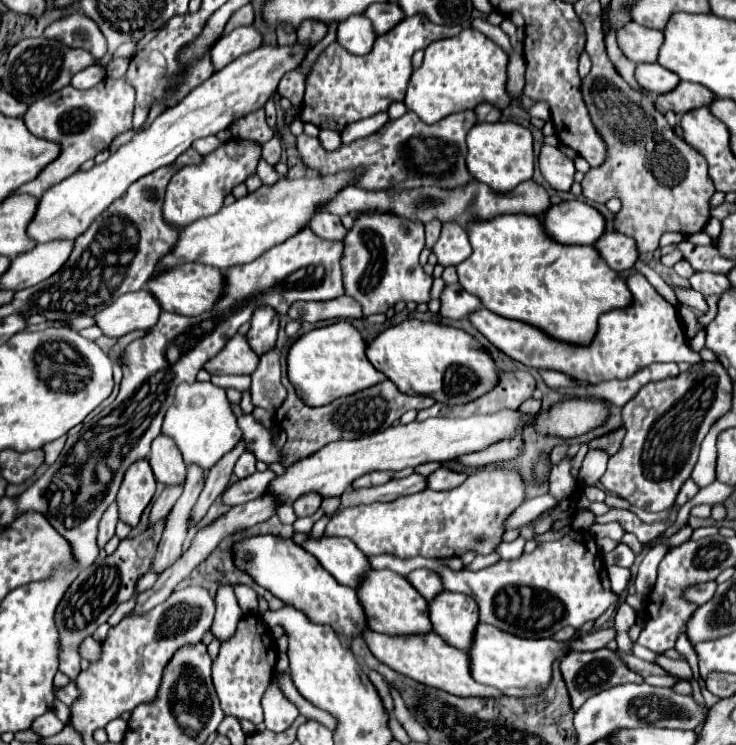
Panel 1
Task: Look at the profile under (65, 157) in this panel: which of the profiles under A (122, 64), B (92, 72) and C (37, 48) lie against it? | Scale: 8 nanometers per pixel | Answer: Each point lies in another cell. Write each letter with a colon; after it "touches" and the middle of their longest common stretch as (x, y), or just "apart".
A: touches (115, 79)
B: touches (88, 88)
C: touches (49, 94)

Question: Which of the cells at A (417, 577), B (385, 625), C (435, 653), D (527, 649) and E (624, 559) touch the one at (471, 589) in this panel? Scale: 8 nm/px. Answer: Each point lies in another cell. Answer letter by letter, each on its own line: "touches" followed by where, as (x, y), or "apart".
A: touches (431, 570)
B: touches (392, 571)
C: apart
D: touches (513, 633)
E: touches (604, 560)

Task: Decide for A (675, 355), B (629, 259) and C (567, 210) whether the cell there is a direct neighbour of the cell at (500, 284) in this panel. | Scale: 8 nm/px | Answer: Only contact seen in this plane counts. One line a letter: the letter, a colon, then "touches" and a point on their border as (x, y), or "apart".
A: touches (560, 338)
B: touches (604, 259)
C: touches (558, 239)

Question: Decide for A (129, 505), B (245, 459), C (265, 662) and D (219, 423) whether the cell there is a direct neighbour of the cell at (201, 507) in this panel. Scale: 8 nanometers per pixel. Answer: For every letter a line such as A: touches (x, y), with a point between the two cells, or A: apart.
A: apart
B: touches (237, 460)
C: apart
D: touches (227, 453)

